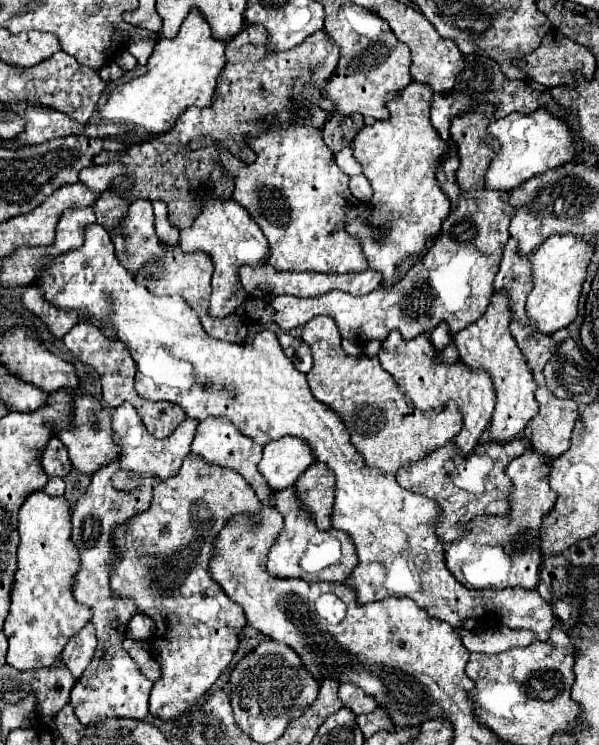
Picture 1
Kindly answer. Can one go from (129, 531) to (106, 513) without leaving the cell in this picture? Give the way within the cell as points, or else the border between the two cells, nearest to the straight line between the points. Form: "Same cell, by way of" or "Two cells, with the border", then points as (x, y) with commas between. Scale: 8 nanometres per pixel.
Two cells, with the border (109, 582), (111, 570), (111, 531), (113, 531), (116, 524), (124, 524), (134, 514), (147, 510), (150, 492), (152, 492), (152, 480)

